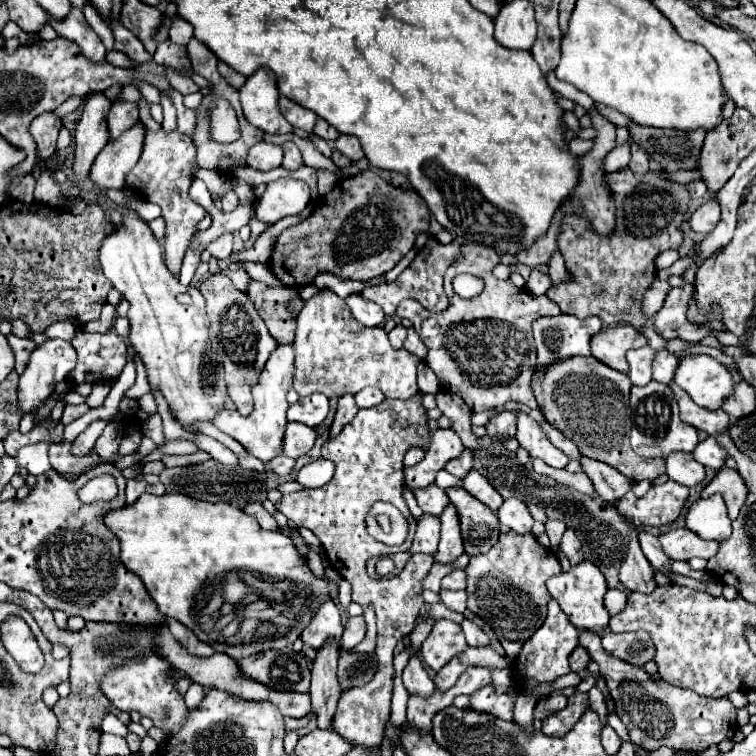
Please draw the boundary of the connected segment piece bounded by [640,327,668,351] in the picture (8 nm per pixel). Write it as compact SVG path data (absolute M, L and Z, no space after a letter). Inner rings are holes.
M642 327L640 331L642 331L642 333L644 333L648 339L650 339L650 343L648 343L648 345L650 345L652 349L656 349L656 351L666 349L666 343L668 343L668 341L666 341L664 337L660 337L660 335L658 335L654 329L646 329L646 327Z

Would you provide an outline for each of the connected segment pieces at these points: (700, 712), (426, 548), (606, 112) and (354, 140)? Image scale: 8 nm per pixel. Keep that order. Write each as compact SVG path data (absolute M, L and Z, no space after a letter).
M580 633L580 645L586 647L590 657L600 665L600 673L606 679L612 699L616 701L618 717L626 725L632 743L638 743L644 749L658 749L666 745L672 749L704 751L710 745L734 737L738 729L736 707L730 703L728 697L722 699L702 697L694 691L672 687L666 681L654 679L638 683L634 679L634 665L624 663L622 659L606 653L596 633Z
M424 515L418 521L418 529L416 529L410 553L434 555L438 551L438 541L440 541L440 519Z
M598 105L596 109L600 109L600 113L610 121L610 123L614 123L616 127L626 127L632 119L628 119L626 115L622 115L620 111L614 111L614 109L608 109L606 105Z
M340 135L340 137L336 139L336 149L338 149L340 153L344 153L344 155L346 155L348 159L352 159L352 161L360 161L360 159L364 157L362 145L360 145L358 137L354 137L354 135Z

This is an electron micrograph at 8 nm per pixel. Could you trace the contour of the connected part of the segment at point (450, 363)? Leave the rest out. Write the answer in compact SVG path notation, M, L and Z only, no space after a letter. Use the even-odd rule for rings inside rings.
M479 242L462 243L460 257L444 275L444 290L450 297L450 307L444 313L428 313L418 301L404 299L396 311L398 317L406 317L414 323L416 333L428 347L430 369L438 375L440 383L450 393L462 397L474 413L500 407L512 399L536 409L538 403L530 387L536 363L532 321L562 313L546 295L532 297L528 289L518 289L512 281L498 281L492 273L498 263L500 255L496 249ZM459 273L478 275L484 281L484 291L472 299L458 297L452 280Z

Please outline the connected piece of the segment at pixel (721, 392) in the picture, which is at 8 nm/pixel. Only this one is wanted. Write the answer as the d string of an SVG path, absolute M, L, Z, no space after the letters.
M692 355L680 359L674 383L682 387L696 405L706 409L722 409L724 399L734 393L734 375L708 355Z

